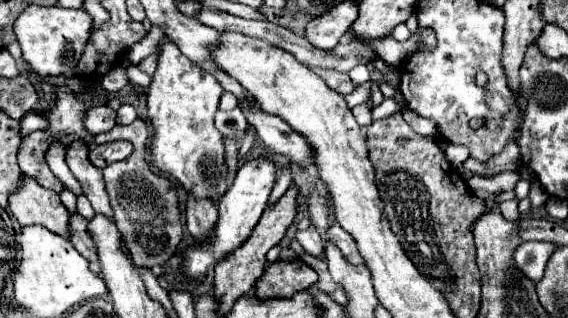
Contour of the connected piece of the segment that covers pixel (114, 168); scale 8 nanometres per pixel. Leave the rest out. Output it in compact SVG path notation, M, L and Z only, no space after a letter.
M136 118L128 126L116 124L110 132L94 136L94 142L108 140L130 140L134 144L134 152L130 154L130 158L126 158L126 162L112 162L112 166L102 168L106 192L114 210L114 222L136 266L152 268L156 264L164 264L172 258L182 240L182 210L178 200L178 186L168 176L156 172L146 160L150 130L144 118Z

